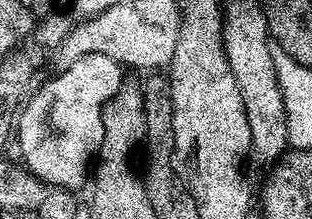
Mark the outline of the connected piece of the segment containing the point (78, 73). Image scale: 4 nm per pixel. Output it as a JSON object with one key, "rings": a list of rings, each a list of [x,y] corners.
{"rings":[[[89,53],[66,64],[64,71],[52,74],[43,88],[27,102],[19,122],[17,147],[28,171],[67,171],[57,179],[58,186],[79,189],[83,170],[90,168],[103,136],[103,110],[117,93],[121,82],[121,64],[113,57]]]}

